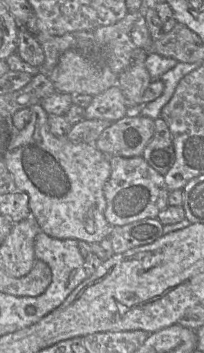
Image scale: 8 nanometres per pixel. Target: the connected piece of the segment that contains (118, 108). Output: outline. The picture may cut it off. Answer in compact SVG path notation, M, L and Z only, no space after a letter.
M118 85L93 97L86 108L85 119L105 119L115 122L128 115L128 102Z

